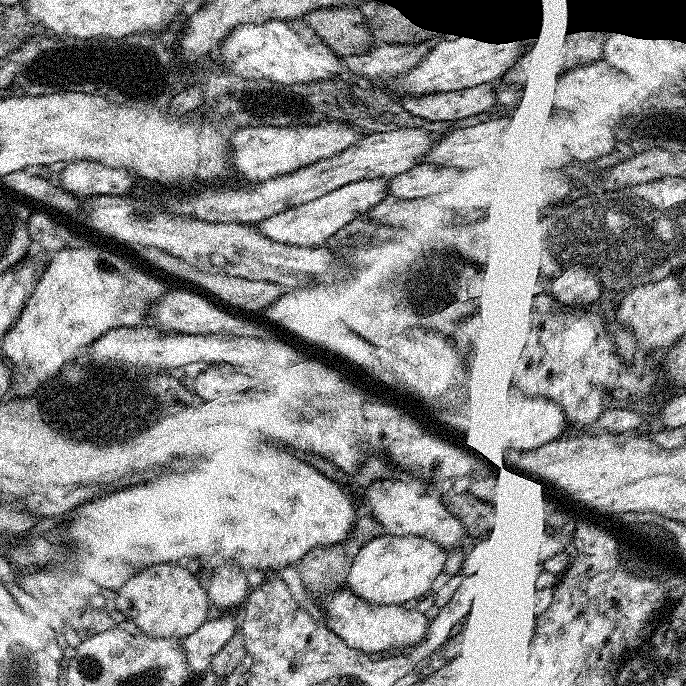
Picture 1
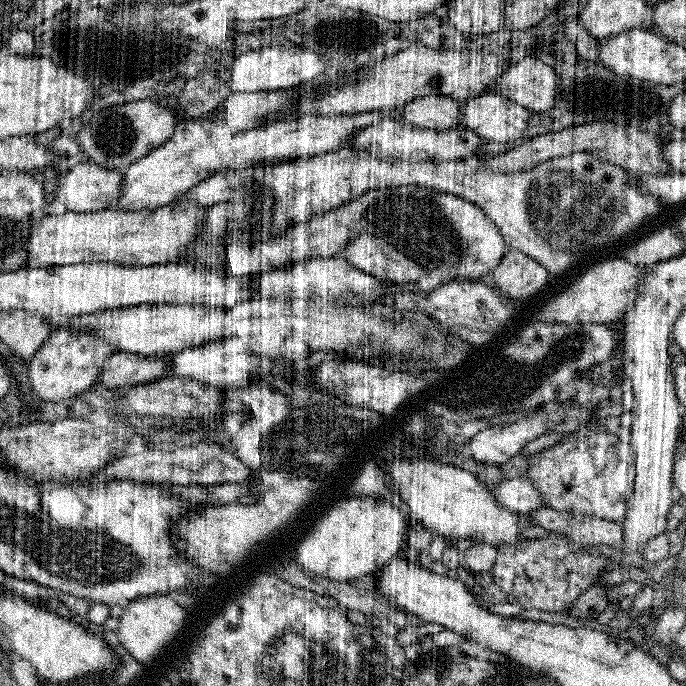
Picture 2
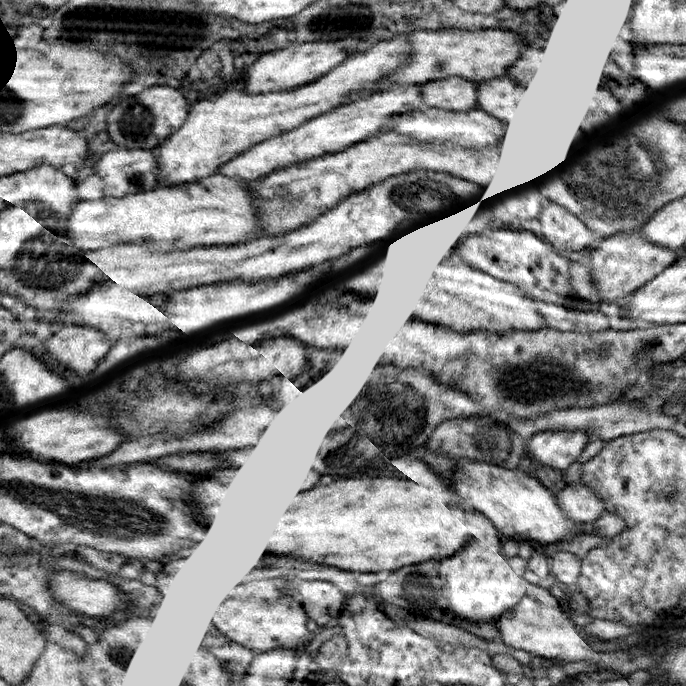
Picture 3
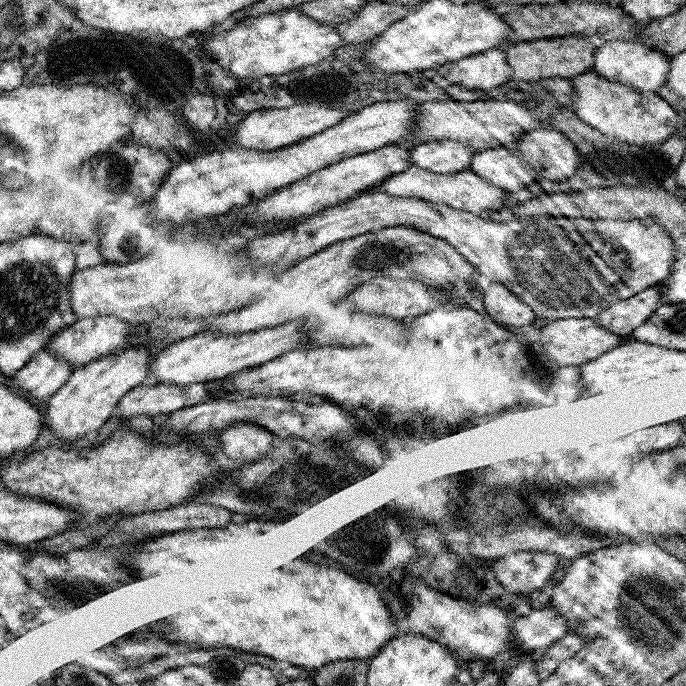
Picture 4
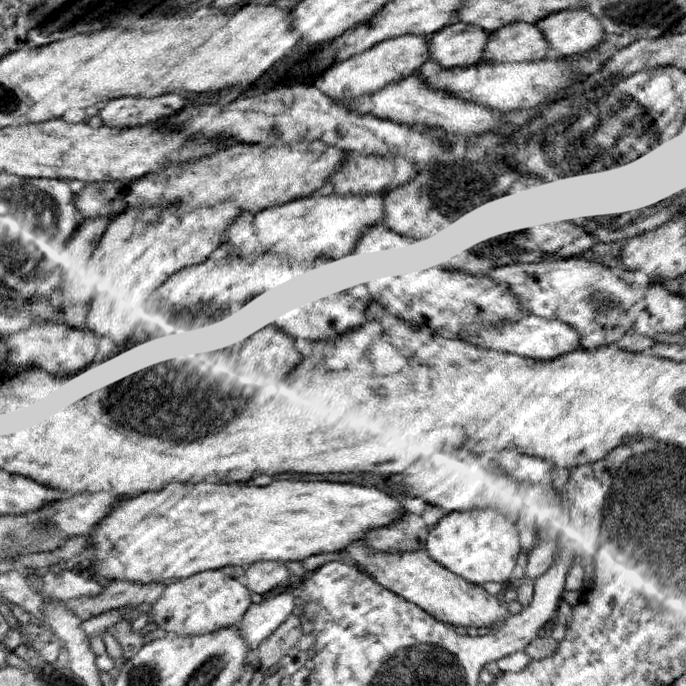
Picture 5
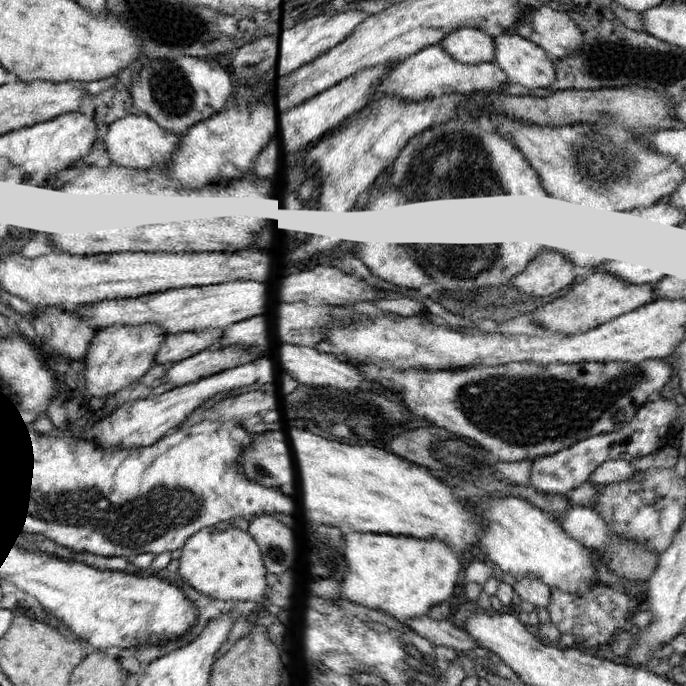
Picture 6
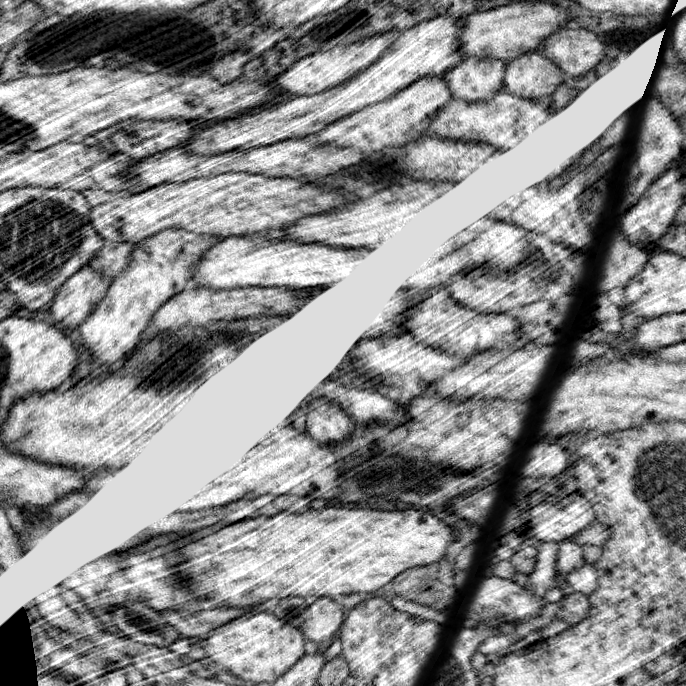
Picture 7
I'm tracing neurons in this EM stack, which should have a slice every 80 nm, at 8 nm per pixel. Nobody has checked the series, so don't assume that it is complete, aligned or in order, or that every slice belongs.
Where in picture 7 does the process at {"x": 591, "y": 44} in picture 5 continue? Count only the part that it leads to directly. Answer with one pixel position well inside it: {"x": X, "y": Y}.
{"x": 574, "y": 51}

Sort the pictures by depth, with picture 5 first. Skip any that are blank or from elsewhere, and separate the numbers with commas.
5, 1, 7, 4, 3, 2, 6

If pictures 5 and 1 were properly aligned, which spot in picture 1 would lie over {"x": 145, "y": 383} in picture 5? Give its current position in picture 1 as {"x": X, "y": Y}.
{"x": 69, "y": 393}

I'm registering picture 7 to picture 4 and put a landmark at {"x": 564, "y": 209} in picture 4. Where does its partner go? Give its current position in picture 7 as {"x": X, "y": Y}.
{"x": 611, "y": 136}

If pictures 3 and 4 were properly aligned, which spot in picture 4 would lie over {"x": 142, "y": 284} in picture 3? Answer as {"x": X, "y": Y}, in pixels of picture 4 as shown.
{"x": 118, "y": 349}

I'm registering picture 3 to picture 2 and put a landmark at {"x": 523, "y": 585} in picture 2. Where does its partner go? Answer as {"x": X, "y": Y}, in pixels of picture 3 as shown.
{"x": 611, "y": 595}

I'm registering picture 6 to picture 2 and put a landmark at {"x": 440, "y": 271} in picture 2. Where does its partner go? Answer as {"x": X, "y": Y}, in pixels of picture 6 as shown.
{"x": 463, "y": 277}

